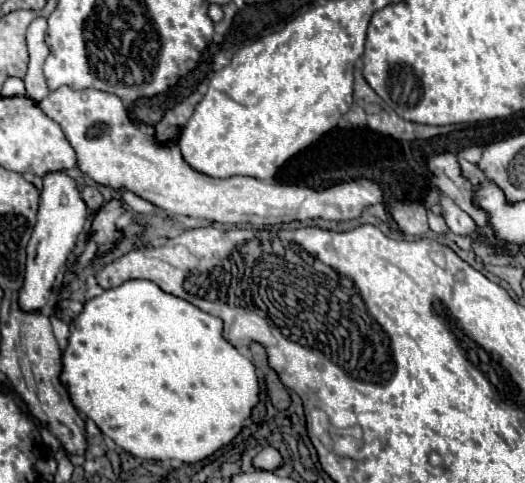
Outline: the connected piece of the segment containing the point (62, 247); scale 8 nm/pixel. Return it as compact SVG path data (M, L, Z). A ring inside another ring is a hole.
M53 171L43 175L43 191L41 191L41 203L37 213L37 225L27 245L25 283L23 283L23 289L19 291L19 305L25 311L37 311L47 303L57 283L57 275L63 271L65 261L73 253L77 237L79 233L83 233L87 219L89 219L87 205L77 189L77 181L63 171Z

